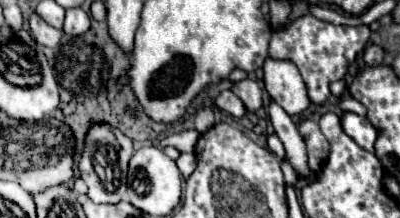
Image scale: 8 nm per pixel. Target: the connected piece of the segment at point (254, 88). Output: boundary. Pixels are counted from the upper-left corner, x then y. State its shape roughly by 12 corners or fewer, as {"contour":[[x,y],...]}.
{"contour":[[253,77],[233,83],[231,91],[249,111],[263,105],[263,87]]}

